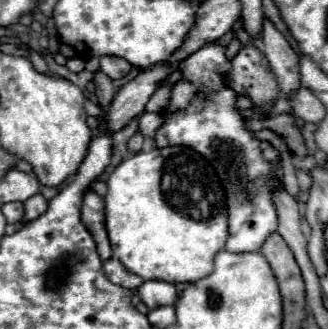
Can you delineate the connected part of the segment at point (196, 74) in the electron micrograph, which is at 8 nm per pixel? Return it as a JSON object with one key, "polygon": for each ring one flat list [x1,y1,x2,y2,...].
{"polygon":[[211,43,209,47,199,49,197,53,193,53,191,57,187,57,187,61,183,61,183,65,179,65,183,79,175,83,173,87,173,95,171,95,171,105,169,109,163,113,165,121,161,125,161,129,155,135,157,147,163,145,187,145,195,151,199,151,201,155,207,157,207,161,215,167,221,185,225,185,225,193,227,193,227,215,229,215,229,239,225,249,231,253,245,253,245,251,259,251,263,241,277,231,277,211,275,205,271,201,271,191,267,187,267,177,271,175,273,167,277,167,277,175,281,177,281,159,273,165,269,161,265,161,261,157,259,151,259,139,251,137,251,131,247,131,243,117,239,115,237,107,235,107,235,99,237,93,233,89,227,89,227,81,223,77,223,73,227,73,227,57,225,57,225,47]]}

